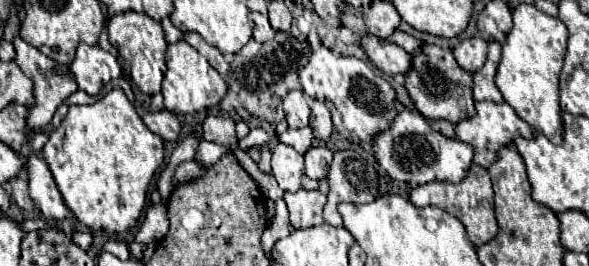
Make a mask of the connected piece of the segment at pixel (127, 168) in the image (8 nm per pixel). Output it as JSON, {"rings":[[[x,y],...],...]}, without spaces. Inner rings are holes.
{"rings":[[[121,88],[89,106],[69,106],[65,120],[41,150],[65,204],[91,230],[125,232],[143,212],[149,184],[163,164],[163,140],[153,134]]]}

